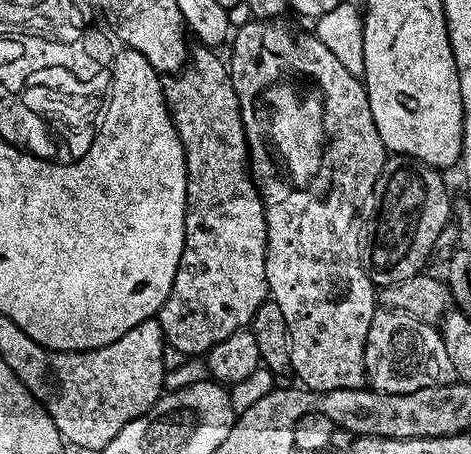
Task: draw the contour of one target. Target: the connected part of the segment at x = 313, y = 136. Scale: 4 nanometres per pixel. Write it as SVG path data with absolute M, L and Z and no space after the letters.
M253 17L253 18L251 18L251 19L249 19L249 21L248 21L248 23L247 23L247 24L246 24L246 25L242 25L242 26L241 26L241 27L237 27L237 28L235 28L235 31L234 31L234 34L233 34L233 35L232 35L232 36L231 36L231 39L230 39L230 44L231 44L231 43L232 43L232 56L230 56L230 57L229 57L229 56L227 56L227 59L226 59L226 62L227 62L227 65L228 65L228 72L229 72L229 73L230 73L230 77L231 77L231 78L232 78L232 84L233 84L233 85L234 85L234 93L238 93L238 105L239 105L239 106L240 106L240 116L241 116L241 117L242 117L242 125L243 125L243 126L244 126L244 132L245 132L245 133L246 133L246 141L247 141L247 142L248 142L248 162L249 162L249 164L250 164L250 174L251 174L251 177L252 177L252 181L253 181L253 183L255 183L255 185L256 185L256 189L257 189L257 191L259 191L259 193L260 193L260 199L261 199L261 201L262 201L262 202L263 202L263 203L264 203L264 205L265 205L265 209L264 209L264 220L265 220L265 221L266 221L266 237L267 237L267 238L268 238L268 240L267 240L267 241L266 241L266 257L265 257L265 258L264 258L264 260L265 260L265 261L266 261L266 281L267 281L267 282L268 282L268 290L269 290L269 292L270 292L270 299L271 299L271 302L273 302L273 303L276 303L276 304L277 304L277 305L278 305L278 309L282 309L282 317L286 317L286 329L287 329L287 330L288 330L288 340L289 340L289 341L290 341L290 361L291 361L291 362L292 362L292 375L293 375L293 376L295 376L295 378L297 378L297 377L298 377L298 378L300 378L300 379L301 379L301 380L300 380L300 379L297 379L297 380L299 380L299 382L300 382L300 383L301 383L301 384L303 384L303 386L304 386L304 387L305 387L305 388L307 388L307 390L309 390L309 391L318 391L318 392L322 392L322 391L333 391L333 390L334 390L334 389L361 389L361 388L363 388L363 387L364 387L364 386L365 386L365 383L366 383L366 376L365 376L365 374L364 374L364 346L365 346L365 345L366 345L366 333L367 333L367 332L368 332L368 330L369 330L369 329L370 329L370 321L371 321L371 320L372 320L372 319L373 319L373 317L375 317L375 315L376 315L376 312L377 312L377 310L378 310L378 291L377 291L377 288L376 288L376 287L375 287L375 286L374 286L374 284L373 284L373 281L372 281L372 278L371 278L371 277L369 277L369 275L368 275L368 271L367 271L367 270L366 270L366 269L365 269L365 267L364 267L364 255L363 255L363 254L362 254L362 239L361 239L361 243L360 243L360 234L362 234L362 233L363 233L363 231L364 231L364 234L365 234L365 231L366 231L366 224L367 224L367 223L368 223L368 222L369 222L369 219L370 219L370 204L371 204L371 203L372 203L372 202L373 202L373 199L374 199L374 196L375 196L375 194L376 194L376 182L377 182L377 181L378 181L378 177L379 177L379 176L380 176L380 174L381 174L381 173L382 173L382 169L383 169L383 168L384 168L384 161L385 161L385 158L386 158L386 152L385 152L385 149L384 149L384 142L383 142L383 141L382 141L382 137L378 137L378 125L374 125L374 117L373 117L373 116L372 116L372 114L371 114L371 113L370 113L370 101L369 101L369 100L368 100L368 90L367 90L367 89L366 89L366 88L364 88L364 85L363 85L363 82L362 82L362 79L361 79L361 77L358 77L358 76L355 76L355 75L353 75L353 73L350 73L350 72L349 72L349 70L347 70L347 69L346 69L346 68L345 68L345 66L343 66L343 65L342 65L342 64L341 64L341 62L339 62L339 61L338 61L338 60L337 60L337 58L336 58L336 57L334 57L334 54L332 54L332 53L330 53L330 51L329 51L329 50L328 50L328 49L327 49L327 47L326 47L326 45L324 45L324 44L323 44L323 43L322 43L322 41L321 41L321 40L320 40L320 39L319 39L319 37L318 37L318 36L317 36L317 35L316 35L316 34L315 34L315 33L309 33L309 35L295 35L295 33L294 33L294 32L292 32L292 31L291 31L291 29L290 29L290 28L288 28L288 27L287 27L287 25L286 25L286 24L284 24L284 23L280 23L280 22L284 22L284 21L277 21L277 20L276 20L276 19L275 19L275 18L272 18L272 17Z

